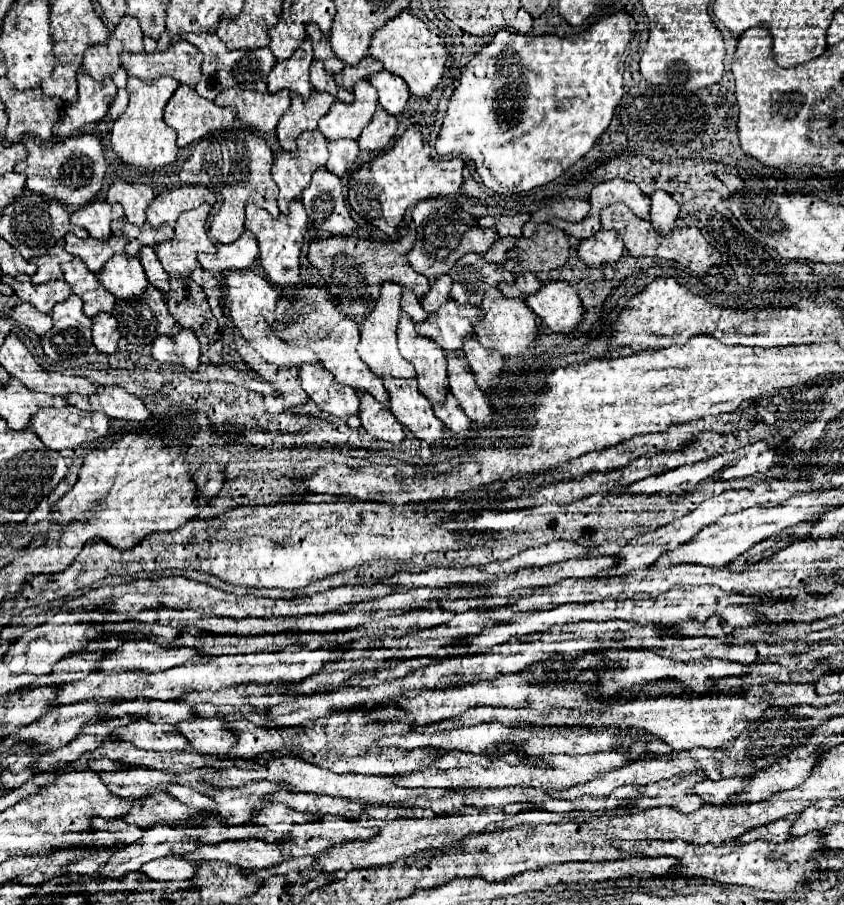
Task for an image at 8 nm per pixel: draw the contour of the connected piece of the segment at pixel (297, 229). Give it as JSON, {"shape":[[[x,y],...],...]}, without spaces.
{"shape":[[[293,202],[289,206],[289,214],[281,214],[277,220],[271,218],[271,214],[263,208],[257,206],[247,206],[247,220],[245,220],[245,228],[251,230],[257,238],[259,244],[259,258],[261,258],[261,266],[267,274],[267,278],[279,286],[279,288],[291,288],[295,284],[299,284],[299,254],[301,254],[301,244],[303,244],[303,236],[307,232],[307,214],[301,202]]]}

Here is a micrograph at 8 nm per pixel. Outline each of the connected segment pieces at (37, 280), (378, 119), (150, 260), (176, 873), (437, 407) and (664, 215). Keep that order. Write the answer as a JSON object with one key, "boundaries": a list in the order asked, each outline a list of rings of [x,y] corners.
{"boundaries":[[[[59,240],[45,256],[33,258],[31,262],[37,266],[37,272],[31,276],[31,282],[33,282],[33,284],[43,284],[43,282],[59,280],[59,278],[61,278],[61,272],[63,272],[63,270],[61,270],[61,264],[71,262],[71,254],[65,252],[63,242]]],[[[379,106],[375,118],[369,122],[367,130],[363,130],[357,144],[363,154],[381,154],[391,148],[395,136],[397,136],[397,118],[393,118]]],[[[145,246],[141,252],[139,252],[139,260],[147,272],[147,280],[151,286],[155,286],[157,290],[161,290],[163,294],[167,294],[171,290],[171,282],[169,282],[169,274],[163,270],[155,250],[151,246]]],[[[163,856],[141,866],[141,872],[153,880],[189,880],[201,862],[187,862],[181,856]]],[[[453,394],[447,396],[445,404],[433,404],[433,412],[439,420],[443,420],[445,426],[449,426],[449,430],[453,434],[459,434],[459,436],[469,434],[471,420],[467,418],[467,414],[463,412],[463,408],[459,406],[459,402],[455,400]]],[[[659,190],[651,196],[651,224],[659,234],[669,234],[679,218],[679,204],[671,194]]]]}

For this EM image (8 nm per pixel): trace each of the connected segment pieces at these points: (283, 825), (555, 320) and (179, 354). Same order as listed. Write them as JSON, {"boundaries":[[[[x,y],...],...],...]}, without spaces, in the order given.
{"boundaries":[[[[271,804],[271,806],[255,812],[253,824],[263,824],[271,832],[291,832],[295,826],[311,824],[311,822],[317,822],[317,820],[319,820],[317,814],[297,812],[297,810],[291,810],[283,804]]],[[[549,282],[539,292],[527,296],[527,306],[541,318],[551,332],[571,332],[583,320],[583,304],[573,286],[567,282]]],[[[179,330],[173,338],[161,336],[153,344],[151,358],[159,364],[175,364],[195,372],[199,366],[199,340],[191,330]]]]}

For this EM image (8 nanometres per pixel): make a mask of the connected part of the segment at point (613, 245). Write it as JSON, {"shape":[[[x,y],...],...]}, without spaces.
{"shape":[[[599,230],[593,238],[581,242],[577,252],[589,268],[599,268],[605,264],[615,264],[625,254],[625,246],[615,230]]]}

